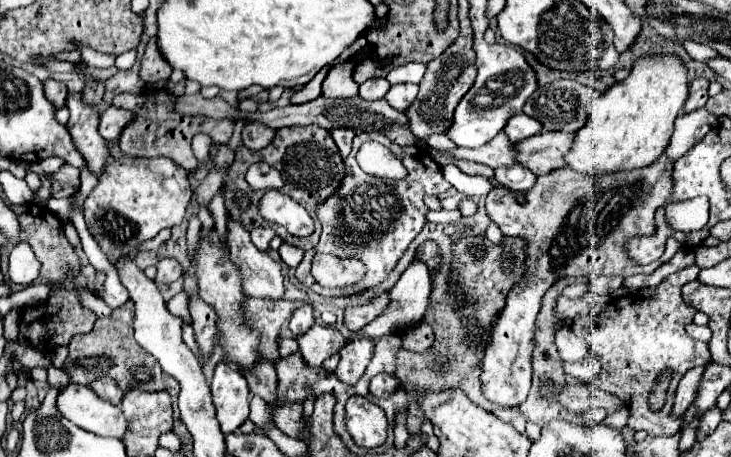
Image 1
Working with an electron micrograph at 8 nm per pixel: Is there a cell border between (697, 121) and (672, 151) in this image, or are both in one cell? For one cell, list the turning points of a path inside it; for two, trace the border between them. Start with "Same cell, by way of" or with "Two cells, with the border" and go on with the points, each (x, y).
Same cell, by way of (683, 136)

